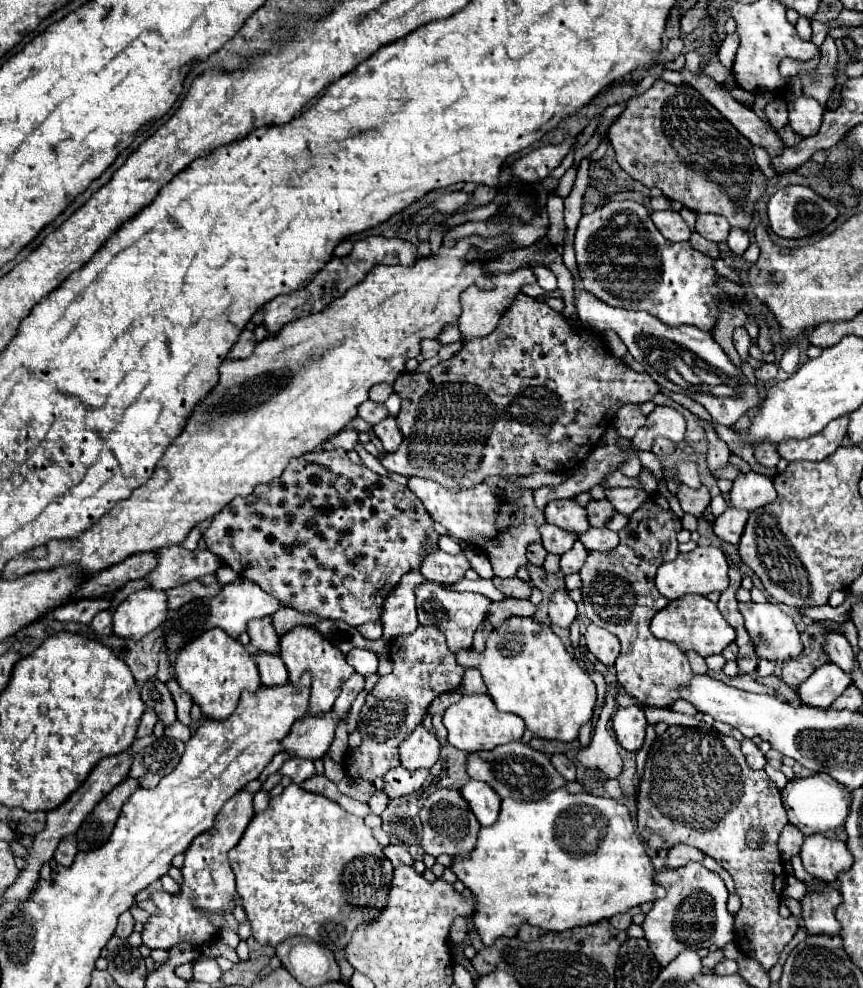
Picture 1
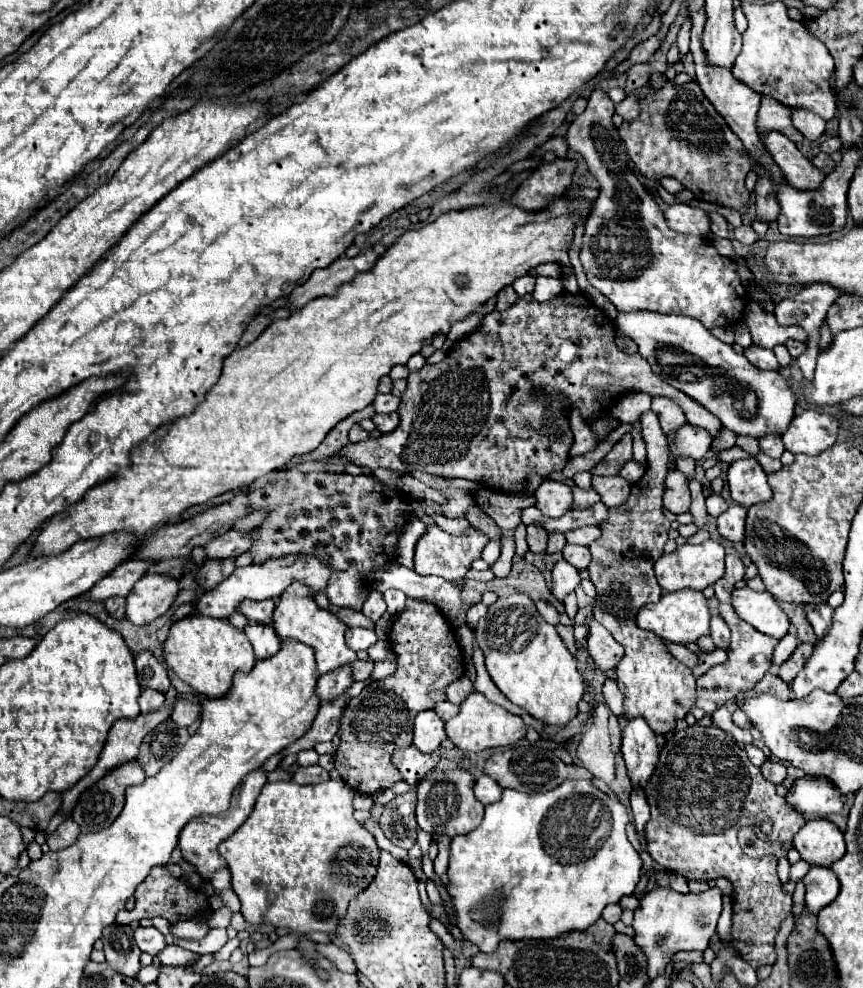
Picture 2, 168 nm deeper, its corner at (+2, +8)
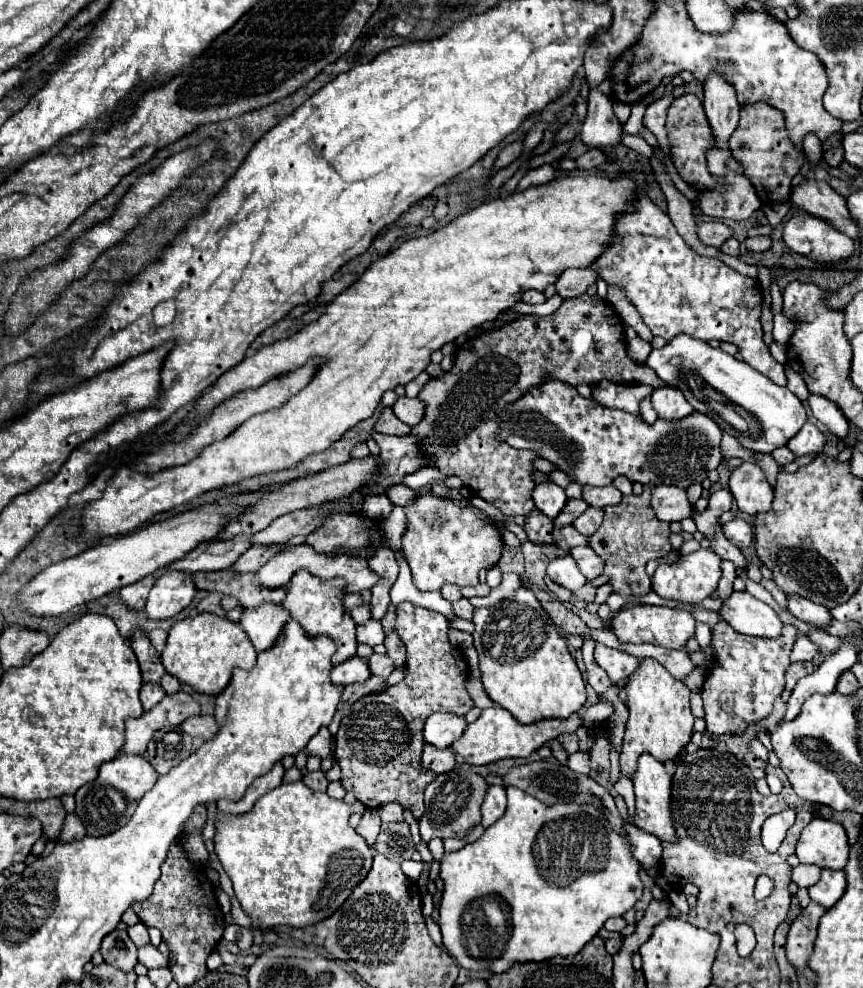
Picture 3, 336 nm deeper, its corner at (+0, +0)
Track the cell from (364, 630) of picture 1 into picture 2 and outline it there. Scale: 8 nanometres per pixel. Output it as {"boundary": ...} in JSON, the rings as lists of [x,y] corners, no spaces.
{"boundary":[[[371,591],[363,603],[363,615],[367,615],[371,621],[377,621],[383,613],[385,613],[385,599],[383,599],[383,593],[379,591]]]}

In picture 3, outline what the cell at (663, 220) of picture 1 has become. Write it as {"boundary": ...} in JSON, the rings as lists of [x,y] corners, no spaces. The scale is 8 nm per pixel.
{"boundary":[[[701,221],[701,223],[697,223],[697,237],[705,245],[721,247],[725,239],[733,237],[733,231],[719,221]]]}

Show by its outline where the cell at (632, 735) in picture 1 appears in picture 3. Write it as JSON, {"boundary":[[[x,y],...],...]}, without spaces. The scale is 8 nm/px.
{"boundary":[[[645,753],[637,761],[637,771],[633,775],[633,785],[635,785],[635,827],[659,837],[661,841],[673,841],[673,823],[671,823],[671,813],[669,813],[669,801],[671,801],[671,777],[667,775],[665,767],[661,761],[653,759],[653,755]]]}

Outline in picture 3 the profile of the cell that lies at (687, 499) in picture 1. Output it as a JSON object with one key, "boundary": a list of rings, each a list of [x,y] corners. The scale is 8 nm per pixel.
{"boundary":[[[669,485],[655,487],[651,507],[653,507],[657,519],[667,521],[667,523],[681,521],[681,519],[693,515],[693,505],[689,503],[685,489],[681,489],[681,487],[669,487]]]}

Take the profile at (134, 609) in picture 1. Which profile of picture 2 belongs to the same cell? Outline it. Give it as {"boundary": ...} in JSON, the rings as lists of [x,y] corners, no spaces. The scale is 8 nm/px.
{"boundary":[[[159,573],[145,575],[127,595],[127,619],[135,625],[151,623],[171,607],[171,603],[177,599],[177,593],[177,579]]]}

